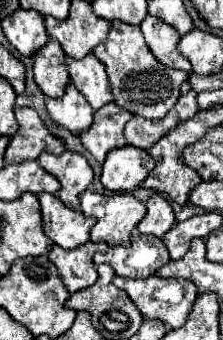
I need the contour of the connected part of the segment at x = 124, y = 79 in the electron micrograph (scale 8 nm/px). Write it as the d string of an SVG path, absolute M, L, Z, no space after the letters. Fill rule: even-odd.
M111 22L111 30L105 42L93 48L93 54L107 66L107 76L115 94L115 104L129 110L131 114L161 120L179 98L179 86L187 80L183 70L171 70L163 66L151 52L141 34L139 26L123 22Z

